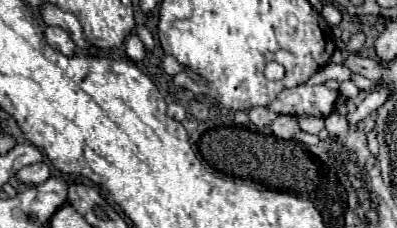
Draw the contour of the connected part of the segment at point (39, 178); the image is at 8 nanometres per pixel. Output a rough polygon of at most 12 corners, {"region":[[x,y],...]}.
{"region":[[47,163],[21,169],[17,177],[25,185],[39,185],[51,177]]}

